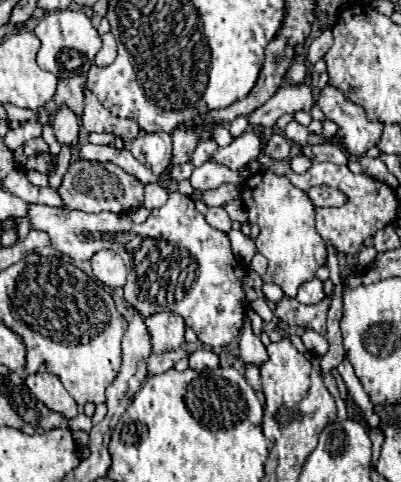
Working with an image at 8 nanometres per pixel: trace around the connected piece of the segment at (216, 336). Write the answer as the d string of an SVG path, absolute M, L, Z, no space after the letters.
M158 183L145 185L143 204L152 211L140 225L136 225L126 213L92 215L48 205L30 205L28 219L32 229L46 231L52 247L74 261L86 261L100 249L116 251L128 269L124 299L130 309L140 311L144 317L160 311L180 315L204 347L232 343L242 329L246 297L242 289L244 273L230 249L228 235L210 227L196 211L190 197L178 191L170 193L169 197L168 191Z

